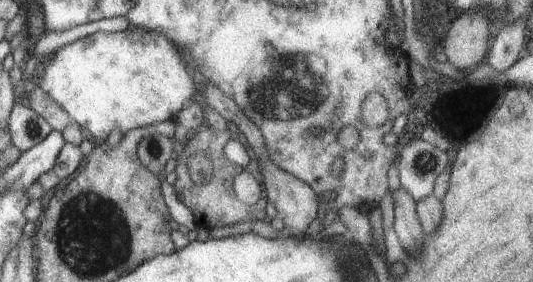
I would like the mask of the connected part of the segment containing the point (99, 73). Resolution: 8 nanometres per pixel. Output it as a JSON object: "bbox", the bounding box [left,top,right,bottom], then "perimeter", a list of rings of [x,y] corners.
{"bbox":[34,27,196,142],"perimeter":[[[130,27],[123,32],[96,32],[64,44],[52,54],[50,62],[43,64],[44,74],[38,77],[34,75],[36,86],[40,86],[72,121],[87,129],[100,142],[104,142],[108,133],[114,129],[124,135],[134,128],[175,119],[175,115],[196,94],[192,76],[188,75],[184,66],[187,59],[181,56],[165,35],[140,27]]]}

